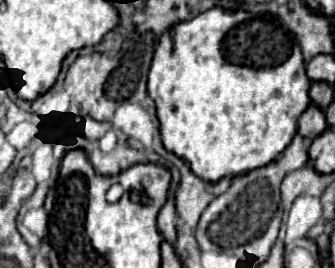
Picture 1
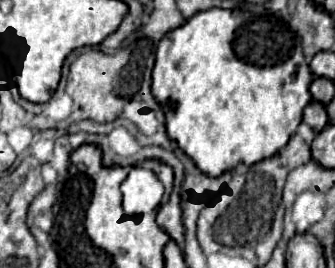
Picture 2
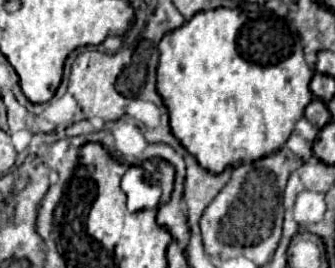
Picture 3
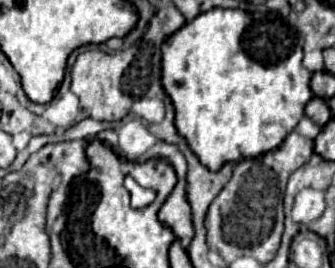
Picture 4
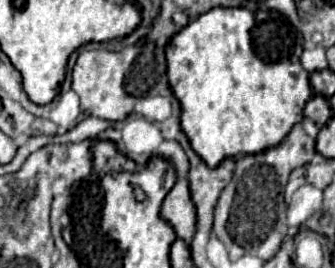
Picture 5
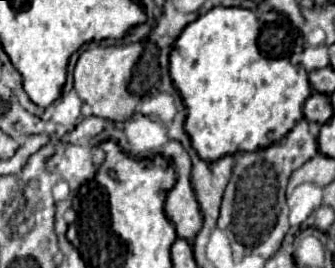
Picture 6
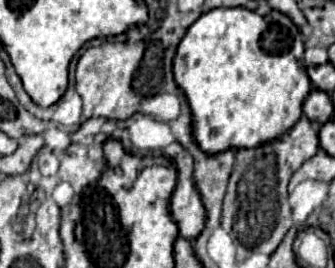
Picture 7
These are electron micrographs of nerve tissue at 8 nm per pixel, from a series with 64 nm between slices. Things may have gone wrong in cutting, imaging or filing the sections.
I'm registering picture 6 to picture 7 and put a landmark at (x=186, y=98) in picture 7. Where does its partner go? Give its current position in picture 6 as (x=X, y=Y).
(x=186, y=98)

